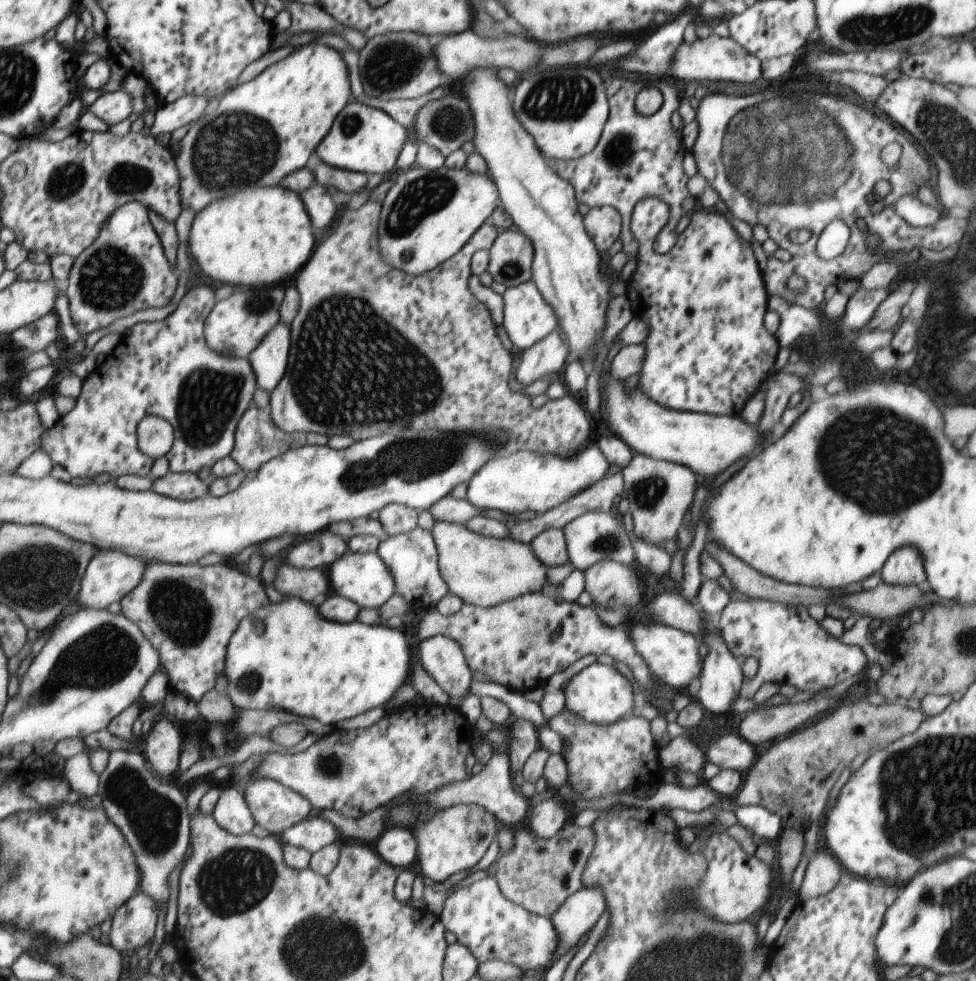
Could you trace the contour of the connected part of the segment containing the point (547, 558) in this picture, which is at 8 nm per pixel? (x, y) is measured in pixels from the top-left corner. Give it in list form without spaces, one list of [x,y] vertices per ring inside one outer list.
[[[547,529],[539,532],[529,542],[534,554],[545,567],[559,566],[568,562],[562,529]]]

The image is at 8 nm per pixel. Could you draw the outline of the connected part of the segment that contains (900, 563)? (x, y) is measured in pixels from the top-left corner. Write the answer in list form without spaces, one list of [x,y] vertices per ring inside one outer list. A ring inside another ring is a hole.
[[[903,546],[887,557],[886,564],[880,572],[880,578],[889,586],[925,586],[923,558],[917,548]]]

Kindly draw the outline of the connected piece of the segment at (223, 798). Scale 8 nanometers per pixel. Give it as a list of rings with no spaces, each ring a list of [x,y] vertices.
[[[221,789],[213,818],[219,822],[219,826],[235,836],[251,834],[257,825],[245,793],[234,789]]]

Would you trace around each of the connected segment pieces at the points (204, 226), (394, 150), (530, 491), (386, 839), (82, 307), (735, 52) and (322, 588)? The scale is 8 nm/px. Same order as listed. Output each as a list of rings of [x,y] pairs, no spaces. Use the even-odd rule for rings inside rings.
[[[279,185],[237,190],[231,198],[213,202],[196,213],[189,234],[188,253],[203,273],[217,284],[257,288],[257,284],[279,284],[297,274],[311,260],[315,244],[317,238],[305,202],[298,192]]]
[[[355,100],[339,114],[330,133],[318,146],[317,154],[321,161],[335,168],[363,174],[387,174],[395,166],[395,158],[405,144],[405,128],[401,124],[381,109]]]
[[[588,442],[579,452],[569,456],[569,458],[551,456],[551,454],[535,454],[535,452],[527,451],[518,451],[517,453],[499,452],[489,458],[485,465],[481,466],[472,478],[469,478],[464,498],[475,508],[499,510],[508,515],[521,514],[521,512],[543,514],[547,510],[562,504],[565,500],[569,500],[571,496],[583,492],[595,482],[602,480],[605,477],[607,468],[609,468],[609,463],[595,442]]]
[[[388,827],[376,838],[375,850],[388,865],[396,868],[409,868],[415,860],[415,844],[413,836],[407,828]]]
[[[131,201],[114,212],[99,238],[75,259],[69,282],[65,293],[70,316],[79,334],[85,337],[139,310],[169,306],[175,298],[179,276],[151,222],[150,209]]]
[[[713,33],[704,39],[696,38],[691,44],[681,40],[675,50],[673,64],[667,76],[682,80],[709,80],[709,82],[735,82],[751,84],[761,78],[761,61],[741,48],[731,37],[719,37]]]
[[[283,560],[277,568],[273,584],[286,597],[301,598],[305,602],[320,602],[329,592],[329,575],[326,569],[297,568]]]

